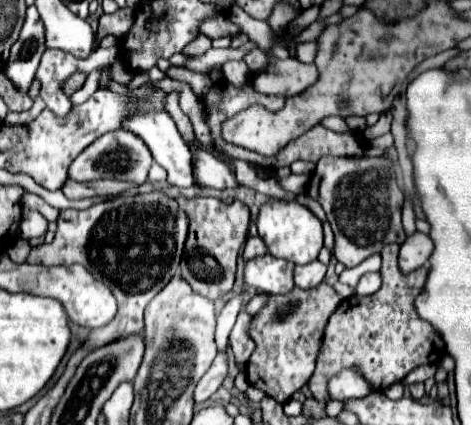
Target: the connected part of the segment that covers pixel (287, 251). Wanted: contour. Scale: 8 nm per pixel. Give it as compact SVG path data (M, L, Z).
M271 199L259 207L257 213L257 229L259 237L265 241L267 251L275 257L287 259L295 265L305 265L317 259L321 247L323 247L323 227L321 221L303 205L297 201L281 201Z

